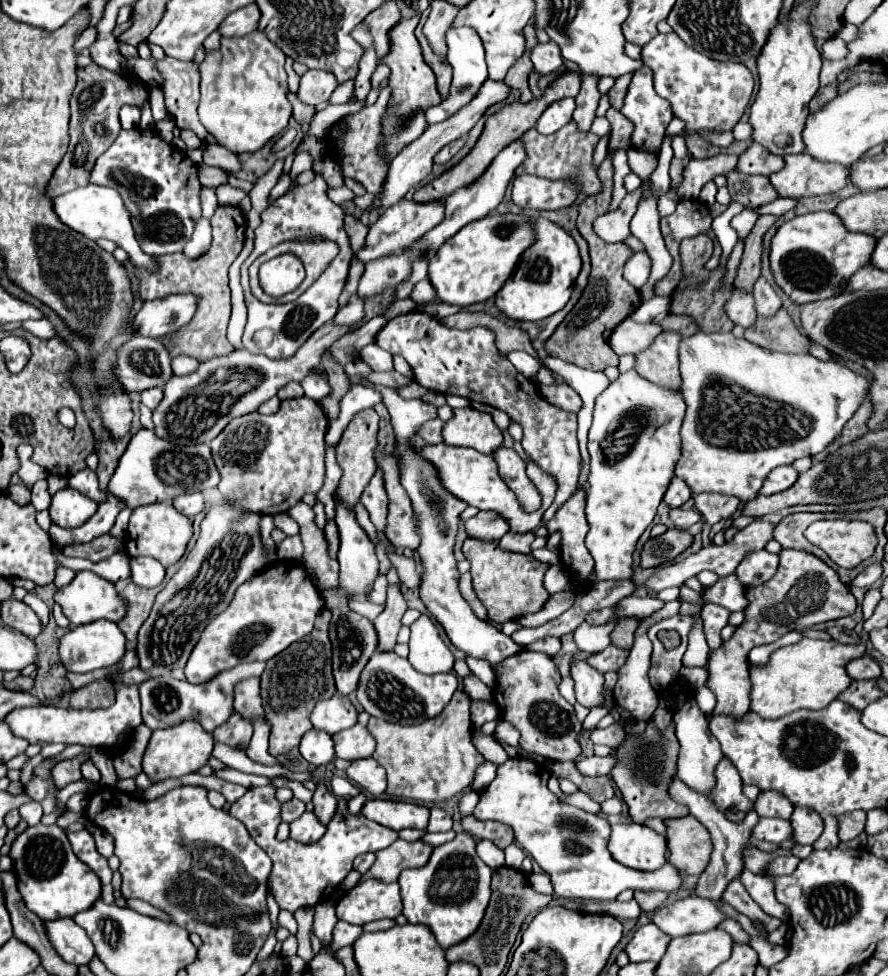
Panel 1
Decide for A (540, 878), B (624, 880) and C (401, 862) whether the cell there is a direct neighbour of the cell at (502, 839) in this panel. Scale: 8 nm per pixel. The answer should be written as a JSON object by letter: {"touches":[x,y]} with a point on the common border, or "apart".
{"A":"apart","B":{"touches":[496,821]},"C":"apart"}

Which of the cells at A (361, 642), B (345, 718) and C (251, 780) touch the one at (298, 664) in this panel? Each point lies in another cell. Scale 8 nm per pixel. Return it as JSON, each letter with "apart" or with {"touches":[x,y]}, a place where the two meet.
{"A":{"touches":[331,667]},"B":{"touches":[316,704]},"C":"apart"}

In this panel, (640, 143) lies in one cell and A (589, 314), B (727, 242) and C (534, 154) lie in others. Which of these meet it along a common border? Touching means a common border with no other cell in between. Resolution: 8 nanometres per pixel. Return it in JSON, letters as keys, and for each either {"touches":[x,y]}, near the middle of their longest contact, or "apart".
{"A":{"touches":[631,122]},"B":"apart","C":"apart"}

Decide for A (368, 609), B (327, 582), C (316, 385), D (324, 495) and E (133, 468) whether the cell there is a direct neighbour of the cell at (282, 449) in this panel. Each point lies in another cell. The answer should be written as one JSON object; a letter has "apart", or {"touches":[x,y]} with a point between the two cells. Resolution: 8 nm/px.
{"A":"apart","B":{"touches":[292,506]},"C":{"touches":[311,398]},"D":{"touches":[324,470]},"E":{"touches":[214,464]}}

